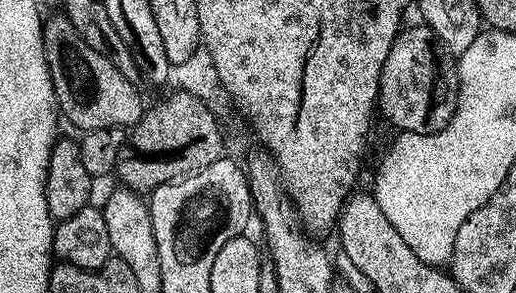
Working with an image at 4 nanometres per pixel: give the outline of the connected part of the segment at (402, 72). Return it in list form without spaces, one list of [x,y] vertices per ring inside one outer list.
[[[406,26],[391,45],[387,61],[383,61],[377,90],[377,107],[386,119],[401,131],[430,135],[442,131],[457,108],[457,85],[452,70],[441,71],[437,56],[438,40],[431,28]]]

